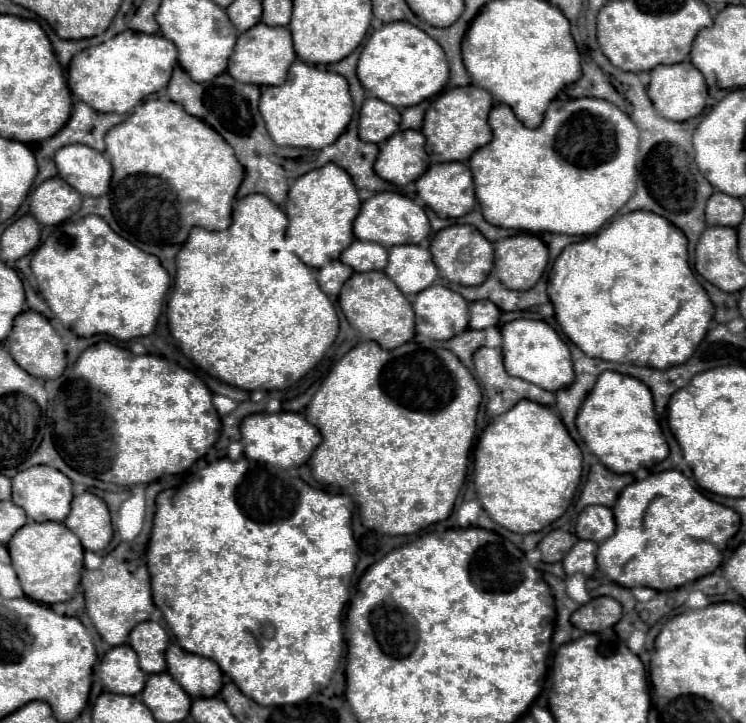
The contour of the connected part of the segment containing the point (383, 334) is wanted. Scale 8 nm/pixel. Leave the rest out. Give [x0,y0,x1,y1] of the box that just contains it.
[339,271,415,349]

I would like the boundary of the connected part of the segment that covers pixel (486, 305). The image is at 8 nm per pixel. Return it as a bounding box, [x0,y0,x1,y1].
[469,301,501,329]

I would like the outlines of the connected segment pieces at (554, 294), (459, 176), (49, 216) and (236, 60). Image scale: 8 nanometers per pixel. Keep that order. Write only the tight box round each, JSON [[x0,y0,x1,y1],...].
[[547,211,713,369],[417,161,475,217],[29,177,81,225],[227,23,295,87]]

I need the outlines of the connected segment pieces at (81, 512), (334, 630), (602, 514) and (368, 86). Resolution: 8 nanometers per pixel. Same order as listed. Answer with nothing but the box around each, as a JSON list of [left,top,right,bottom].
[[63,493,113,551],[145,457,357,705],[575,505,615,543],[357,21,449,107]]

